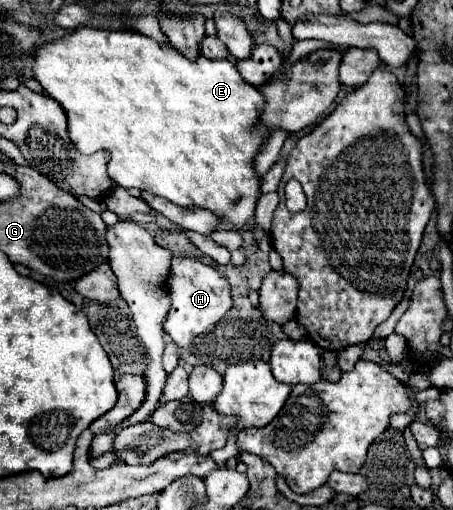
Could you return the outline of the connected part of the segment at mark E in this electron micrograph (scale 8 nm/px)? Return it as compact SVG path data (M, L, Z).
M84 26L84 28L76 28L74 32L58 38L50 44L40 46L36 50L36 56L34 56L32 74L40 82L42 90L64 108L66 118L68 118L68 138L74 144L74 148L78 152L84 152L84 154L92 154L96 150L110 152L108 170L110 170L110 178L118 186L122 186L126 190L146 190L146 192L152 192L156 196L162 196L162 198L166 198L178 206L206 208L206 210L214 212L218 218L230 222L238 230L244 230L248 220L254 216L256 200L260 196L260 180L254 172L254 158L268 140L268 130L258 124L258 112L260 112L260 108L264 108L264 98L260 96L256 86L244 84L244 80L240 78L240 74L236 72L232 62L208 60L204 56L198 56L196 60L188 60L174 46L162 44L162 42L152 40L140 32L134 32L134 30L98 30L98 28L86 28Z

